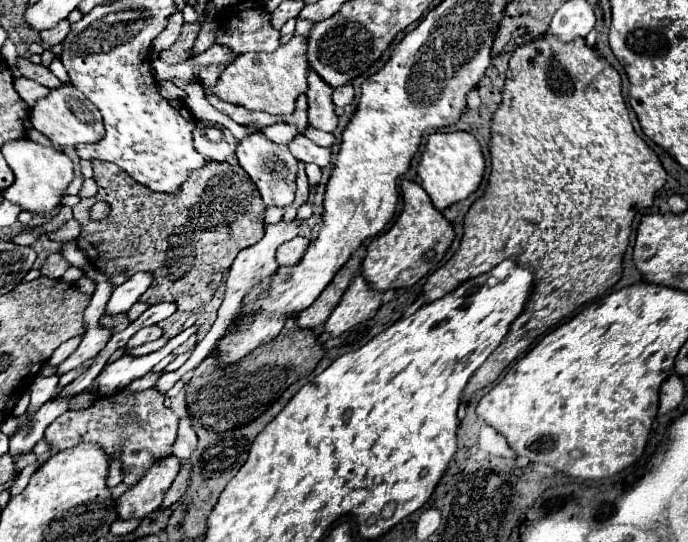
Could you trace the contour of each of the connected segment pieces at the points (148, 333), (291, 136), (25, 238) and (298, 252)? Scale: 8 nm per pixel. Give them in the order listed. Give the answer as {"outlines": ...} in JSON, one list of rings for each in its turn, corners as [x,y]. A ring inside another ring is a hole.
{"outlines":[[[[150,325],[150,327],[144,327],[140,329],[138,333],[132,335],[132,339],[128,341],[126,349],[132,349],[132,347],[138,347],[138,345],[144,345],[148,341],[154,341],[154,339],[160,339],[162,337],[162,329],[158,325]]],[[[282,123],[282,125],[272,125],[272,127],[266,127],[264,129],[264,133],[266,133],[266,137],[270,137],[274,143],[290,143],[290,141],[294,141],[298,135],[302,135],[302,131],[298,131],[294,125],[286,125],[286,123]]],[[[32,229],[32,231],[26,231],[26,233],[16,235],[12,241],[18,243],[18,245],[32,245],[40,235],[42,235],[42,229]]],[[[294,237],[294,239],[286,241],[286,243],[282,243],[278,247],[278,251],[276,251],[278,263],[280,265],[294,265],[294,263],[298,263],[298,259],[302,259],[302,255],[306,253],[308,243],[310,241],[304,239],[304,237]]]]}

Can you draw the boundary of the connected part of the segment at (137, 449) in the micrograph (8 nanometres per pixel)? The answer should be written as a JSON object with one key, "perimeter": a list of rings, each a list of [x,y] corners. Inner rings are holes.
{"perimeter":[[[148,389],[142,393],[122,391],[112,397],[98,397],[84,411],[66,411],[52,425],[48,425],[44,437],[52,443],[50,455],[76,447],[78,443],[100,443],[102,449],[114,457],[116,451],[124,463],[124,485],[134,485],[140,477],[158,461],[172,453],[172,445],[176,441],[178,415],[164,407],[164,395],[156,389]]]}

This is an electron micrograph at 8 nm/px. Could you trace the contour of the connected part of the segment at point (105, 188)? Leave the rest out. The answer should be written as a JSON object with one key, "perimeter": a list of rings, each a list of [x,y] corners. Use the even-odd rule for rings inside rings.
{"perimeter":[[[92,161],[92,165],[94,165],[94,181],[98,183],[98,193],[96,193],[94,197],[90,197],[90,199],[82,199],[82,201],[72,209],[72,211],[74,211],[74,219],[82,225],[82,233],[80,233],[80,237],[76,239],[76,243],[78,243],[78,247],[86,253],[90,265],[96,267],[96,269],[100,269],[102,273],[106,273],[106,275],[110,277],[110,281],[112,281],[114,287],[118,287],[122,281],[130,279],[130,277],[132,277],[134,273],[138,273],[138,271],[148,271],[148,273],[152,273],[152,275],[154,275],[154,285],[148,289],[148,299],[150,299],[148,305],[158,305],[158,303],[168,301],[168,303],[174,303],[174,305],[178,307],[178,311],[198,311],[198,309],[202,309],[202,307],[208,305],[210,299],[214,297],[216,289],[220,287],[220,281],[222,281],[224,271],[232,265],[232,259],[234,259],[242,249],[246,249],[246,247],[258,243],[258,239],[262,239],[262,235],[264,235],[264,213],[266,213],[266,205],[264,205],[264,201],[262,201],[262,195],[260,195],[256,183],[246,175],[246,171],[242,171],[240,165],[210,161],[210,163],[206,163],[206,165],[200,167],[200,169],[196,169],[196,171],[190,175],[190,179],[182,185],[182,189],[180,189],[178,195],[154,193],[154,191],[150,191],[148,187],[142,187],[140,183],[134,183],[134,179],[130,179],[120,167],[114,167],[114,163]],[[94,201],[106,201],[106,203],[108,203],[110,213],[108,213],[106,219],[102,219],[102,221],[90,219],[90,209],[92,209]]]}

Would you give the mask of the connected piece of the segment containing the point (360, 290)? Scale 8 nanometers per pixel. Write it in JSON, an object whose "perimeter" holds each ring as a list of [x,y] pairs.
{"perimeter":[[[358,275],[348,291],[344,293],[338,307],[332,311],[330,319],[324,325],[324,331],[332,337],[342,335],[344,331],[356,327],[362,321],[368,321],[376,315],[376,311],[382,305],[382,295],[378,291],[372,291],[362,275]]]}

